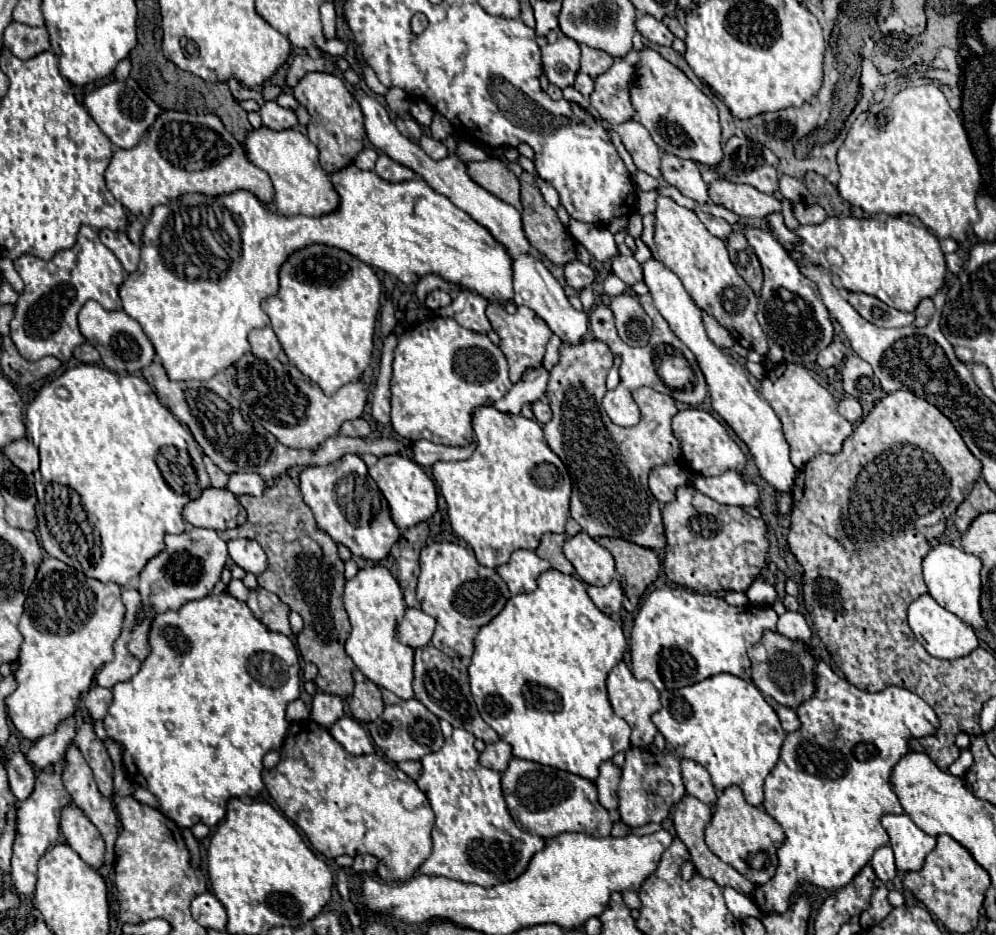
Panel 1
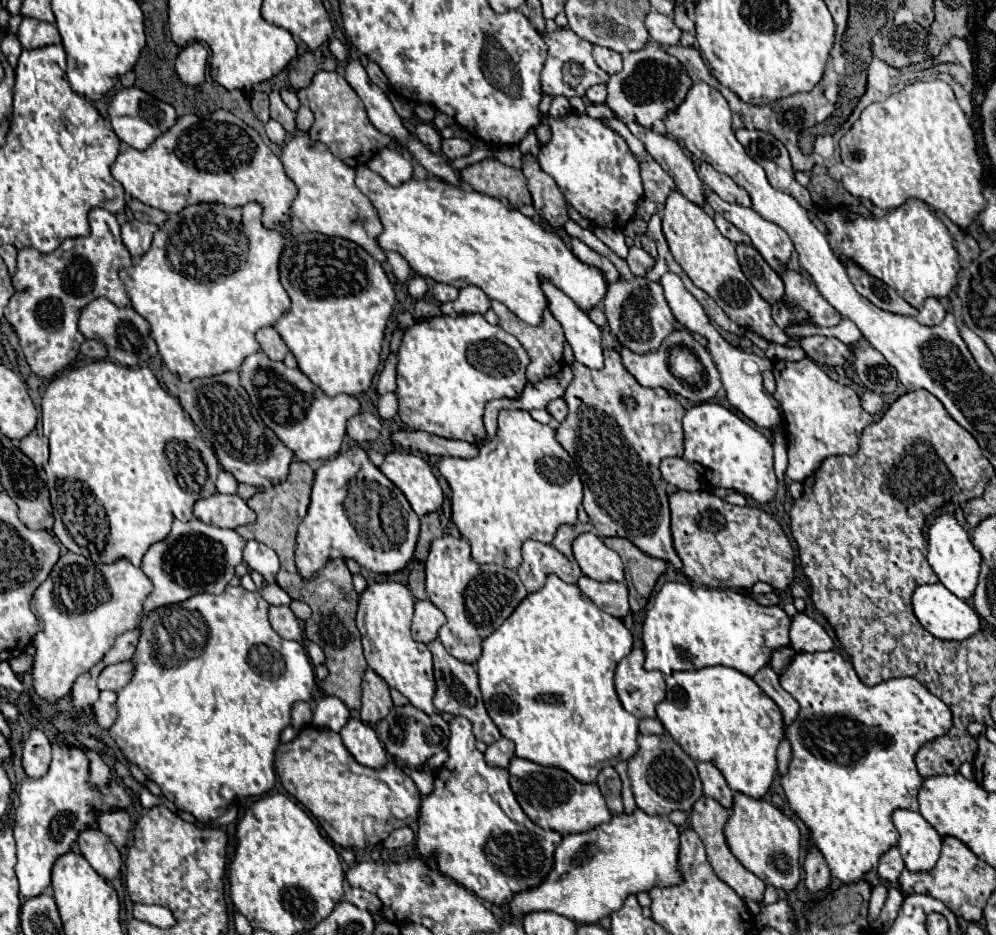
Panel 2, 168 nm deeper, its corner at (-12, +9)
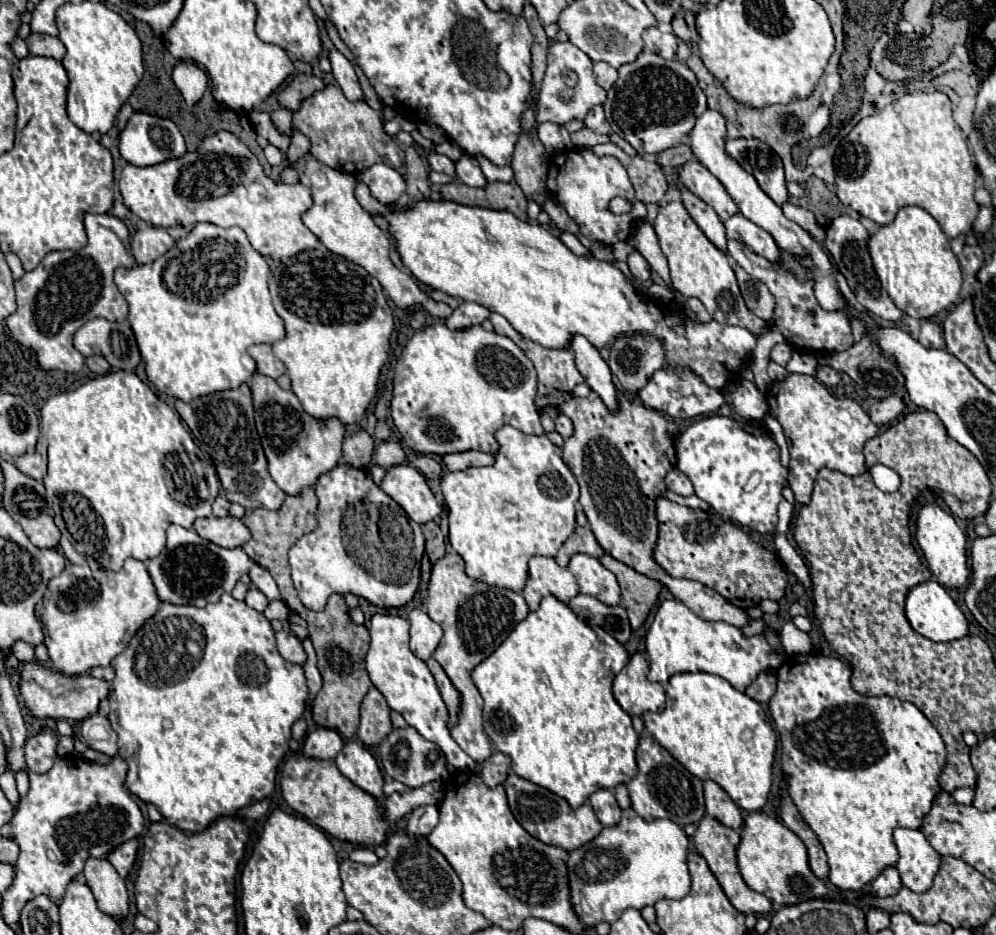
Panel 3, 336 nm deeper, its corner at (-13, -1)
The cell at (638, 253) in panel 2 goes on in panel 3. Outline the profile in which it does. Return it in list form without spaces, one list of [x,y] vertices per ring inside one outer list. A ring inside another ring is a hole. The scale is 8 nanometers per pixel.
[[[631,252],[627,258],[627,264],[629,264],[629,272],[633,274],[633,278],[643,280],[643,282],[647,282],[651,278],[651,268],[639,252]]]

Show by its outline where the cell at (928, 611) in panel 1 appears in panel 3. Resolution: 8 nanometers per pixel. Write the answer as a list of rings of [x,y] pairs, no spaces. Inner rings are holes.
[[[935,580],[921,582],[907,592],[905,616],[911,624],[911,628],[915,632],[919,632],[921,636],[925,636],[927,640],[931,640],[931,642],[951,642],[951,640],[967,636],[967,632],[969,632],[967,630],[967,620],[963,616],[961,608],[953,602],[953,598],[947,594],[947,590]]]

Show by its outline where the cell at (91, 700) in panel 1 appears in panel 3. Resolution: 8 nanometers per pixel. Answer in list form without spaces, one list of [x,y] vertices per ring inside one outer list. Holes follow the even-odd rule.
[[[95,714],[83,720],[81,734],[91,750],[97,750],[109,758],[117,756],[117,734],[113,732],[107,716]]]

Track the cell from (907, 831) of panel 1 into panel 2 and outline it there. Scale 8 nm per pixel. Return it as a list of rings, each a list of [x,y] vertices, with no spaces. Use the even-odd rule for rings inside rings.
[[[896,810],[892,820],[900,832],[898,850],[910,872],[932,870],[940,856],[942,836],[926,822],[920,812]]]

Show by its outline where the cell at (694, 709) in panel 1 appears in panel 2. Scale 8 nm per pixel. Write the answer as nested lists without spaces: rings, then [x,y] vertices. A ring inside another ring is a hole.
[[[710,666],[692,672],[672,672],[666,678],[666,700],[656,706],[656,714],[668,734],[694,760],[708,760],[726,778],[728,786],[752,798],[762,798],[776,774],[776,750],[784,738],[784,720],[778,704],[762,692],[762,688],[746,674],[728,666]]]

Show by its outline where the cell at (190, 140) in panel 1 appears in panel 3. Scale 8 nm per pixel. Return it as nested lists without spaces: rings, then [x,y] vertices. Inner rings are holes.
[[[225,130],[205,138],[205,142],[199,146],[197,152],[187,152],[181,158],[175,158],[157,166],[147,166],[147,168],[127,164],[117,184],[119,184],[123,202],[131,210],[131,214],[143,220],[145,224],[151,224],[157,228],[173,228],[173,226],[193,228],[199,222],[211,222],[221,228],[239,226],[247,234],[251,246],[259,254],[273,260],[287,260],[299,252],[313,250],[319,246],[319,238],[301,222],[301,216],[313,206],[311,190],[303,184],[287,186],[267,178],[259,160],[251,154],[251,150]]]

